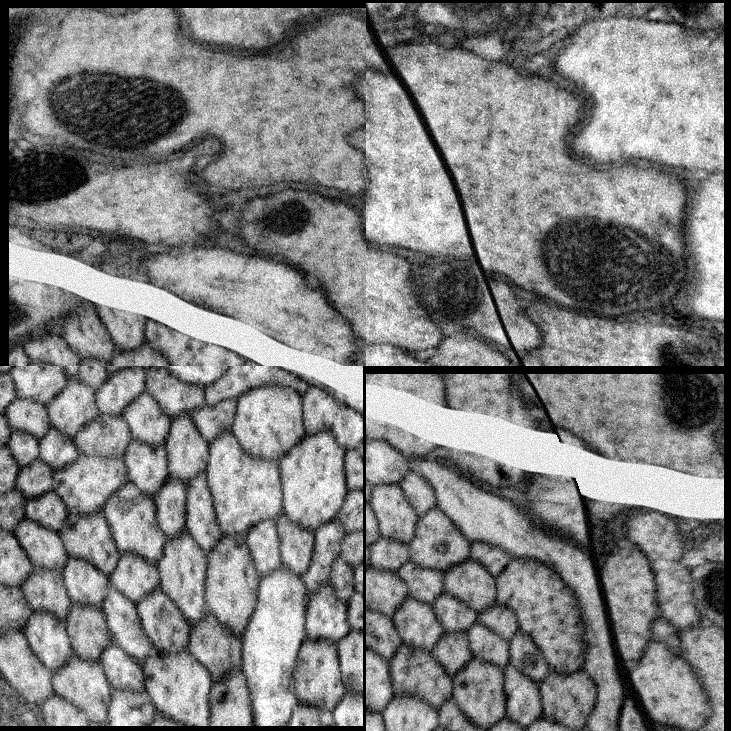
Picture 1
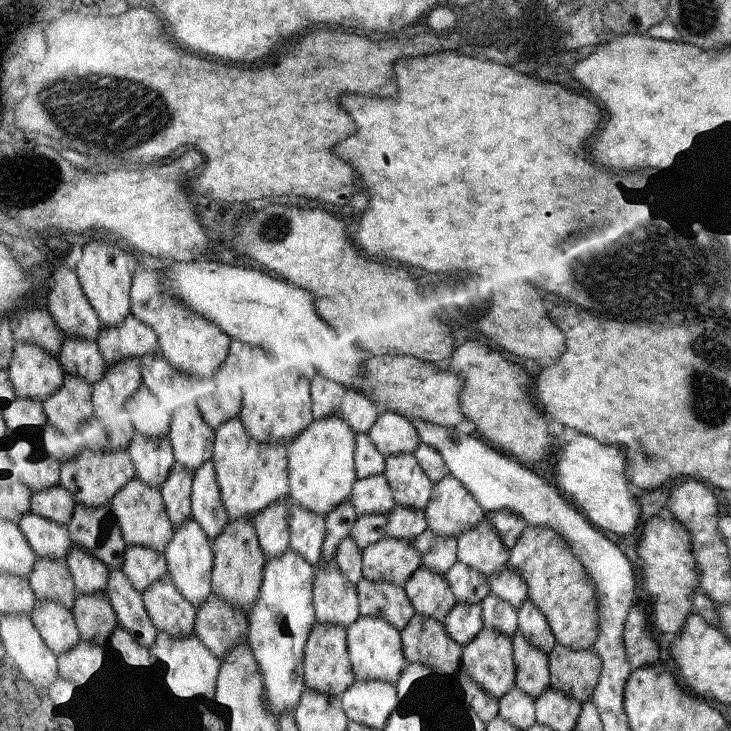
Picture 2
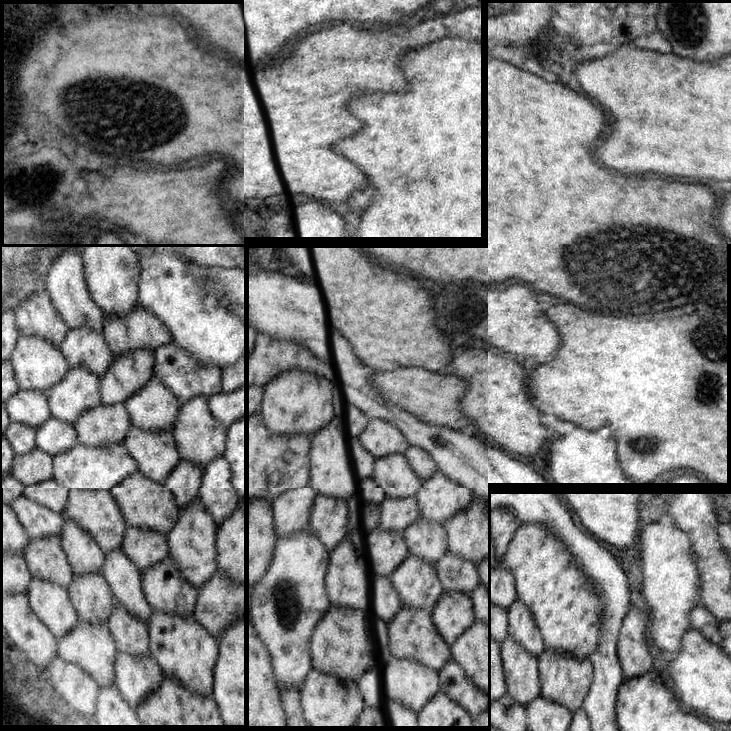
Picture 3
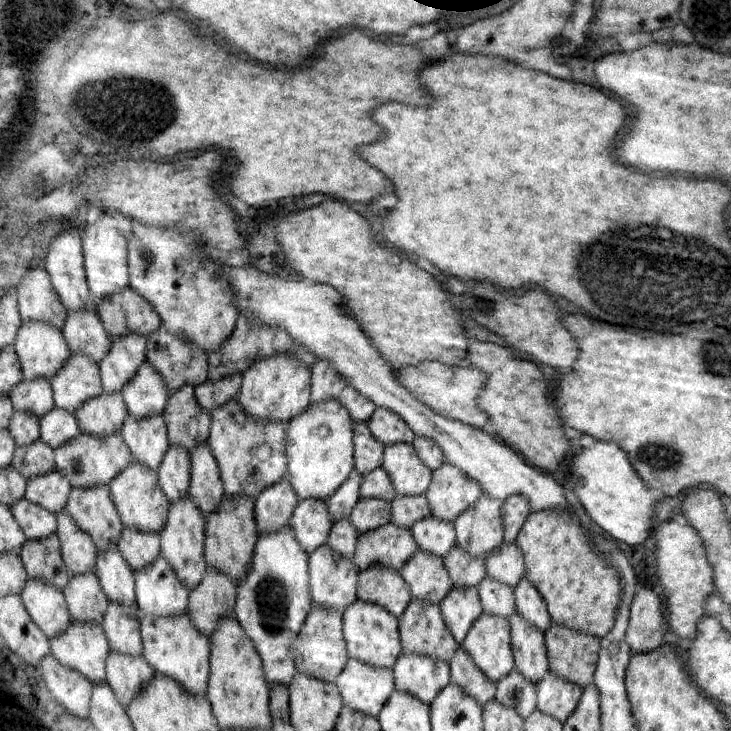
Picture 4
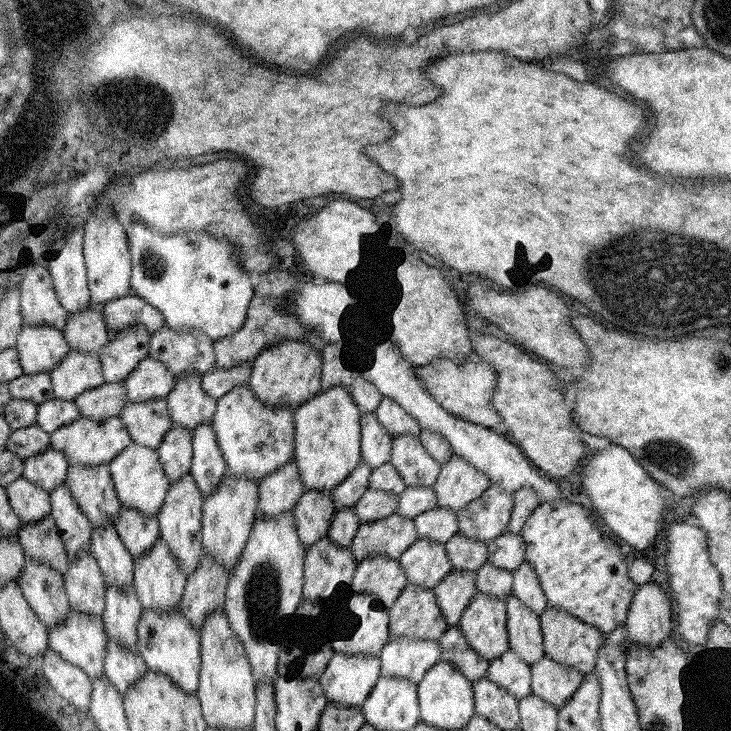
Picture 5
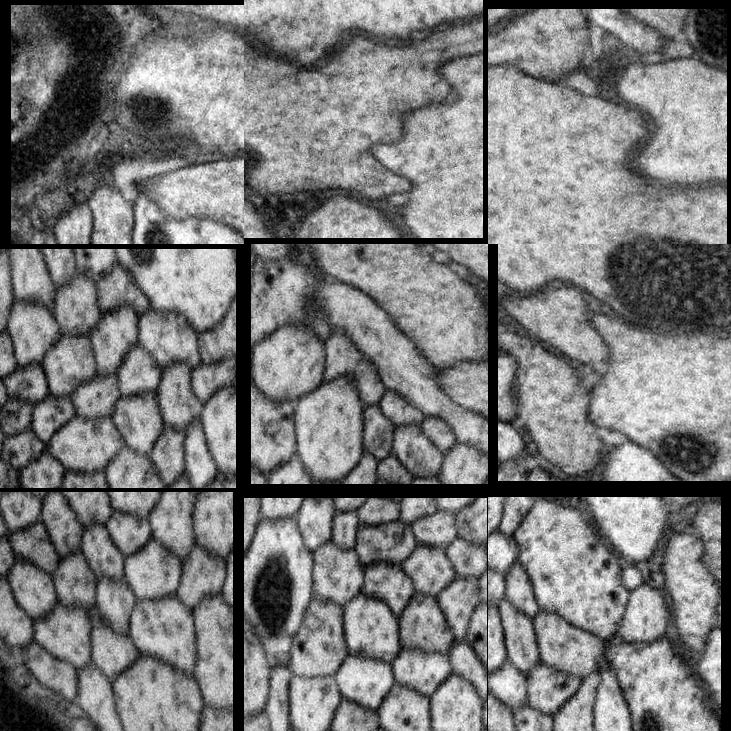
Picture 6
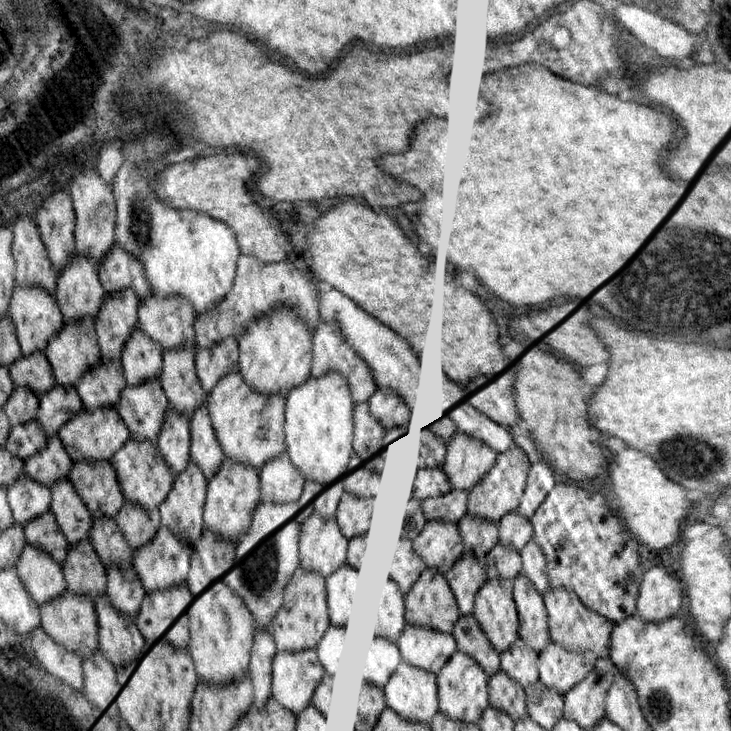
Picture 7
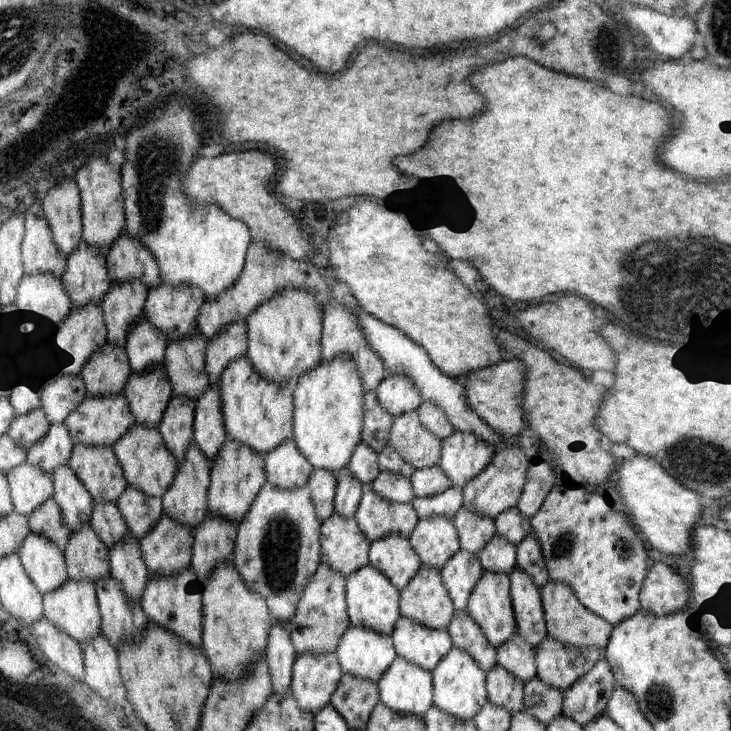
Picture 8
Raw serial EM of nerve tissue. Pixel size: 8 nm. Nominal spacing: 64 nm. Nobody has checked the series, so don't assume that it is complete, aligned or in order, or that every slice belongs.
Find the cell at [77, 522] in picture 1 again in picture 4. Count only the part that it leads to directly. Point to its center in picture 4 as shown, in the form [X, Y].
[92, 507]

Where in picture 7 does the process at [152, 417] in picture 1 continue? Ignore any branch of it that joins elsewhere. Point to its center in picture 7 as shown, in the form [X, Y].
[142, 359]

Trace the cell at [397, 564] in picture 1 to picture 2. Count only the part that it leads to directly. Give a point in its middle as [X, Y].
[405, 523]

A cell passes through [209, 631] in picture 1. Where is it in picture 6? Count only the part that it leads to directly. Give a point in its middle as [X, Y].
[204, 572]

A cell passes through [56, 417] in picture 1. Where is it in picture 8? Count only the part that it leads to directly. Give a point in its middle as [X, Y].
[82, 337]

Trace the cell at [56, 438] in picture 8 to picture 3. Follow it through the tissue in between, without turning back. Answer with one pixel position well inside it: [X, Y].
[51, 488]

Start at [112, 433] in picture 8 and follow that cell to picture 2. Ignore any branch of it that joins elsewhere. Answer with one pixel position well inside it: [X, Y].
[94, 478]

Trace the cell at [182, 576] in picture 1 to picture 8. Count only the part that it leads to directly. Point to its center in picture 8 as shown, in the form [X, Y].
[186, 503]

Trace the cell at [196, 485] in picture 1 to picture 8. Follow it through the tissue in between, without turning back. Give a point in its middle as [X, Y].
[209, 435]

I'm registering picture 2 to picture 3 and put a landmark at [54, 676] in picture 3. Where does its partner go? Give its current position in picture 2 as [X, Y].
[53, 686]

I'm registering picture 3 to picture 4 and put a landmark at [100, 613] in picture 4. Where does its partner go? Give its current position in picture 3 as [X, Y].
[105, 602]

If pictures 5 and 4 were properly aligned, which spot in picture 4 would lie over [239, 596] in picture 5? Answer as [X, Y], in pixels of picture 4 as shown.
[247, 590]

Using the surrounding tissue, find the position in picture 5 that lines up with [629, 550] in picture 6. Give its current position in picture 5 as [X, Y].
[639, 541]

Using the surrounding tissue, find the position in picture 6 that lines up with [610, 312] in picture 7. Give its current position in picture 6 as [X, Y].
[621, 311]

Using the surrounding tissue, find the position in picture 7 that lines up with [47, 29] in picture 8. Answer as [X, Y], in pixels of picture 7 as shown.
[38, 29]

